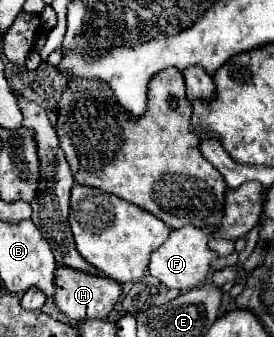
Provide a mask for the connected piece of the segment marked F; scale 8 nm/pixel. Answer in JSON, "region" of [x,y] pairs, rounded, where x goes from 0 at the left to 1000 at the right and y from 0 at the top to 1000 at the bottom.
{"region":[[[664,671],[650,682],[628,682],[613,712],[569,736],[547,760],[547,813],[599,837],[613,855],[642,855],[657,866],[701,861],[701,849],[737,849],[752,825],[766,819],[766,783],[796,766],[781,742],[759,736],[766,682],[715,677],[715,671]]]}

